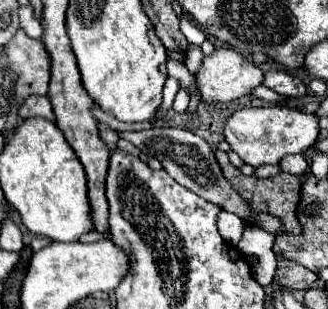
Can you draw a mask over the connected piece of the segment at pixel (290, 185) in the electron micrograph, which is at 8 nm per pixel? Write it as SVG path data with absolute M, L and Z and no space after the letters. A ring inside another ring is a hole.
M216 151L216 159L224 171L224 177L232 183L232 187L250 203L252 211L268 211L276 217L280 217L283 227L289 233L300 235L302 227L296 217L296 207L300 203L300 187L302 187L302 177L300 175L290 175L290 173L278 173L268 179L258 179L258 177L246 177L240 173L238 167L234 167L228 161L228 155L224 151Z

